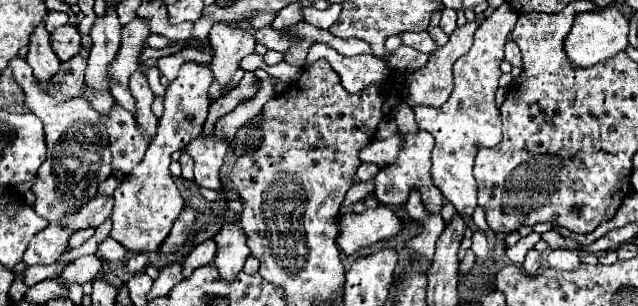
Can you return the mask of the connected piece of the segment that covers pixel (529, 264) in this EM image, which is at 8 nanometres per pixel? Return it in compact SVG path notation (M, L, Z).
M528 251L528 255L526 255L522 267L524 267L524 271L526 271L528 275L536 275L538 269L540 269L540 253L536 253L536 251Z

